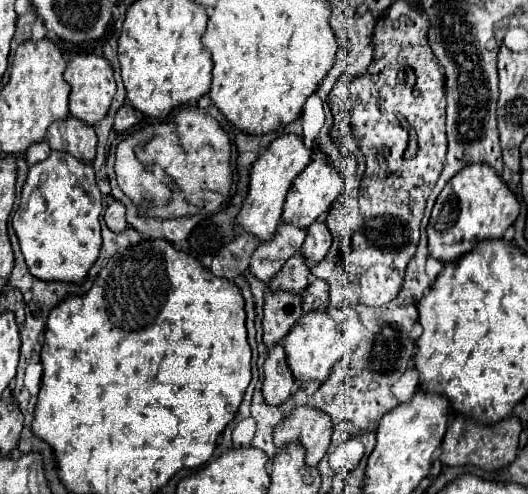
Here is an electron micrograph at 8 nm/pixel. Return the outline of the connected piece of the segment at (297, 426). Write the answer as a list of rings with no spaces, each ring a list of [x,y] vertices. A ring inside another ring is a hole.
[[[297,406],[293,414],[275,428],[273,442],[277,450],[283,450],[291,442],[299,442],[305,448],[305,464],[315,468],[329,448],[331,420],[321,410]]]

